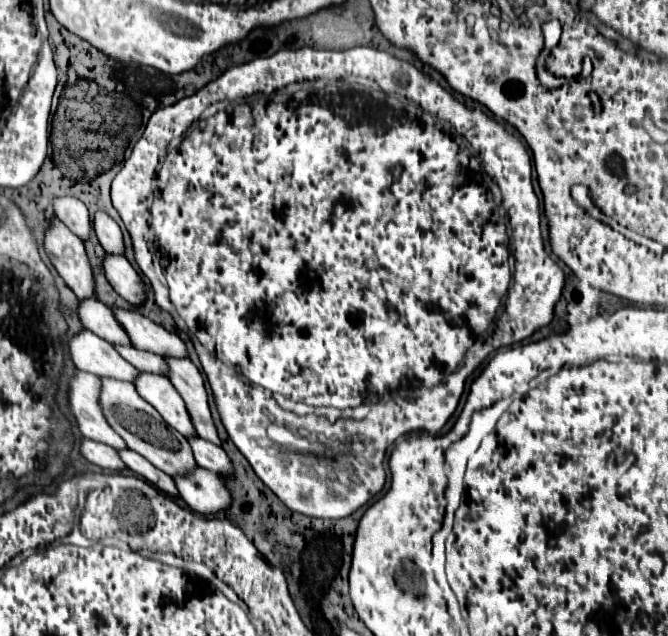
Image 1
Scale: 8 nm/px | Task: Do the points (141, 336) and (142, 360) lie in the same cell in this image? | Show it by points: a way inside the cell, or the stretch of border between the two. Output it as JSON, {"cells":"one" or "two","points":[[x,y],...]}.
{"cells":"two","points":[[131,344],[134,347],[136,347],[136,349],[151,351],[152,353],[156,353],[156,355],[162,356]]}

